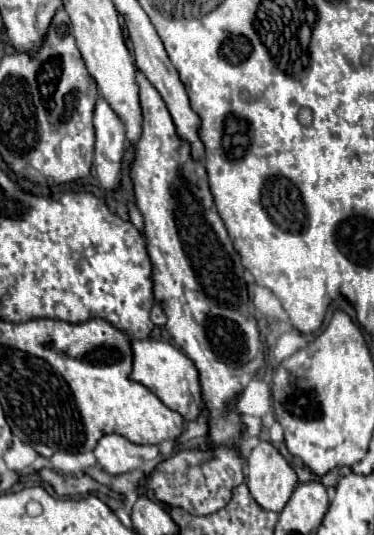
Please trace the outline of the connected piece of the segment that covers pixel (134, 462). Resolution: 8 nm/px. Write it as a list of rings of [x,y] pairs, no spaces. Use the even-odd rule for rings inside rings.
[[[119,434],[103,436],[93,454],[99,466],[111,476],[137,469],[148,474],[161,461],[157,446],[137,446]]]

